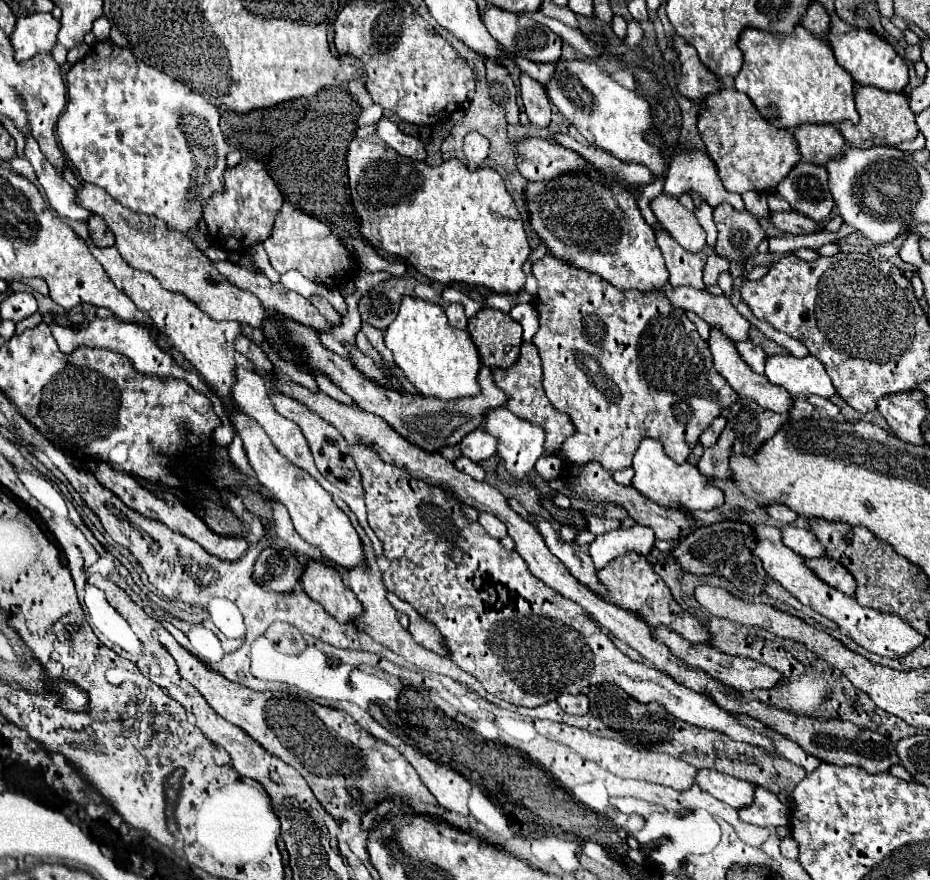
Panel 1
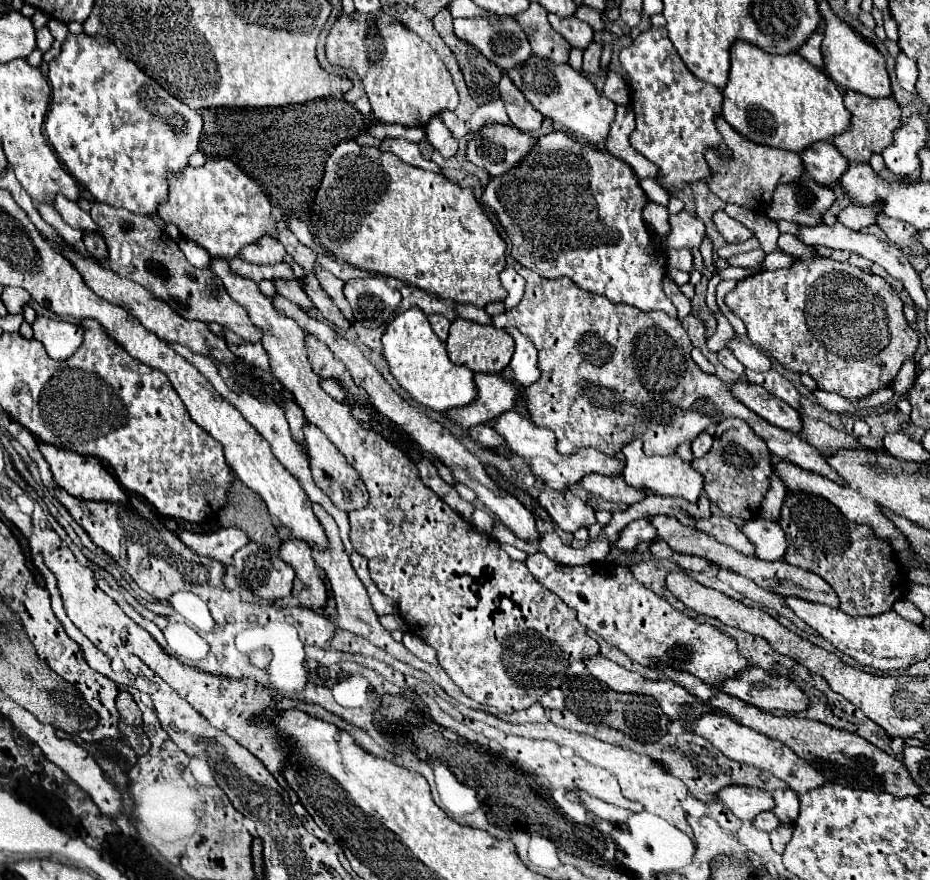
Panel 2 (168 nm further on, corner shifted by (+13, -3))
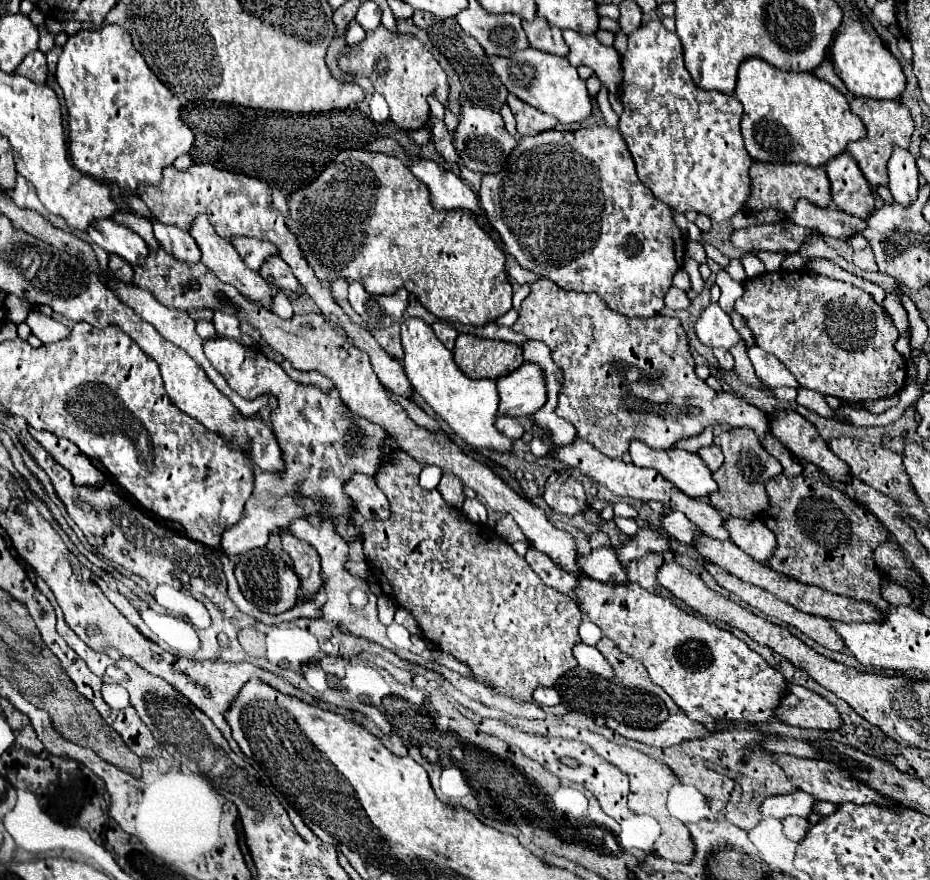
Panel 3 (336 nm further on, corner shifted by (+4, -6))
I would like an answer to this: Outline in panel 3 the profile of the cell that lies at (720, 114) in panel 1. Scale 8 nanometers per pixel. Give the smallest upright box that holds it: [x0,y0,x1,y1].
[744,160,830,212]

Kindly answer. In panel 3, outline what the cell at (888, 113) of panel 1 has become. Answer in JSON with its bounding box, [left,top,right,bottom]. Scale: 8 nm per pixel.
[846,98,914,186]

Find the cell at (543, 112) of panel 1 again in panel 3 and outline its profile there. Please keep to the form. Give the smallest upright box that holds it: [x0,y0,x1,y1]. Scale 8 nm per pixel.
[506,94,558,136]

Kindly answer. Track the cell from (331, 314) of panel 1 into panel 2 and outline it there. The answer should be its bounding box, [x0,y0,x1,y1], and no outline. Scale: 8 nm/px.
[273,279,313,309]

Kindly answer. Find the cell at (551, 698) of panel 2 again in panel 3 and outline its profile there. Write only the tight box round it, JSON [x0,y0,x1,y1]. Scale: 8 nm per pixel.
[534,688,562,706]

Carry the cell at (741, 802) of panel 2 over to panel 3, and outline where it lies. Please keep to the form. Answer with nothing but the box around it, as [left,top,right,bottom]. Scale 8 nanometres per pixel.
[760,790,814,818]

